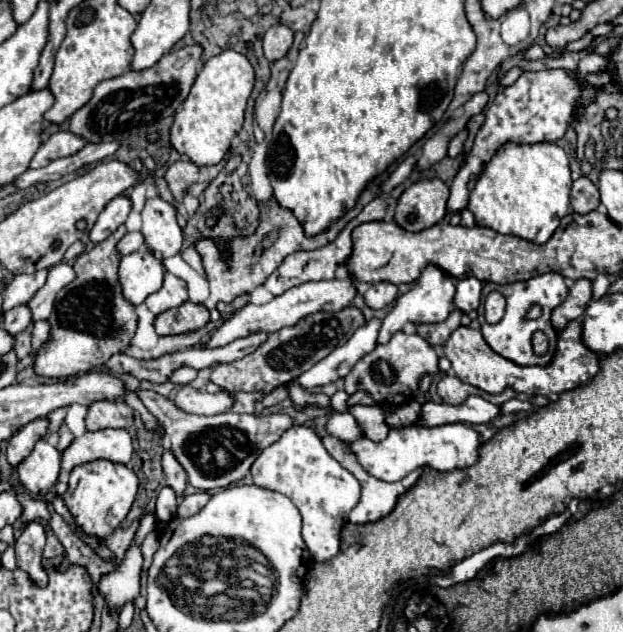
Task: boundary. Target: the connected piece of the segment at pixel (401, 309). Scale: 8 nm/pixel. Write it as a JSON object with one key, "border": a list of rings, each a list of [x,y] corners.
{"border":[[[427,265],[423,269],[421,277],[415,281],[415,285],[405,295],[401,295],[397,299],[395,307],[383,319],[377,343],[387,343],[393,337],[393,333],[401,331],[405,321],[413,321],[415,325],[417,323],[439,323],[439,321],[445,321],[445,317],[453,309],[453,297],[455,297],[455,279],[449,273],[445,273],[443,269],[435,267],[435,265]]]}

